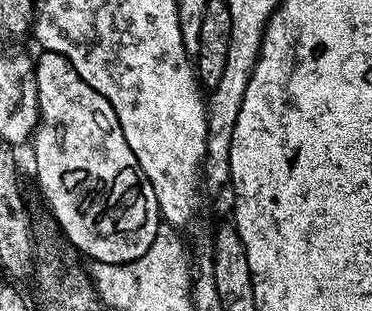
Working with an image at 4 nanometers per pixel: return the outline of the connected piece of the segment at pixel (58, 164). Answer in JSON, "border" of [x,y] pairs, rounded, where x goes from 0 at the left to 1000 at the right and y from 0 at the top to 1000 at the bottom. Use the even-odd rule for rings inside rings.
{"border":[[[113,167],[94,196],[99,228],[99,315],[108,379],[83,444],[89,531],[99,540],[99,595],[142,682],[159,733],[175,762],[250,846],[339,852],[374,833],[417,781],[422,740],[435,733],[438,701],[417,614],[363,511],[363,486],[341,473],[331,447],[331,408],[309,370],[309,344],[255,293],[210,241],[202,215],[169,177]]]}

